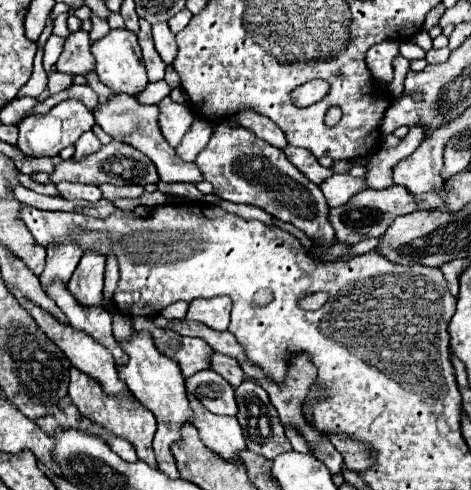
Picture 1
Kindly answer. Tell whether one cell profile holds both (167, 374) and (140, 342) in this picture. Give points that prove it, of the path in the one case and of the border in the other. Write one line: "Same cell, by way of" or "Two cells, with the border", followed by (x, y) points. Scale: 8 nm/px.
Same cell, by way of (155, 360)

